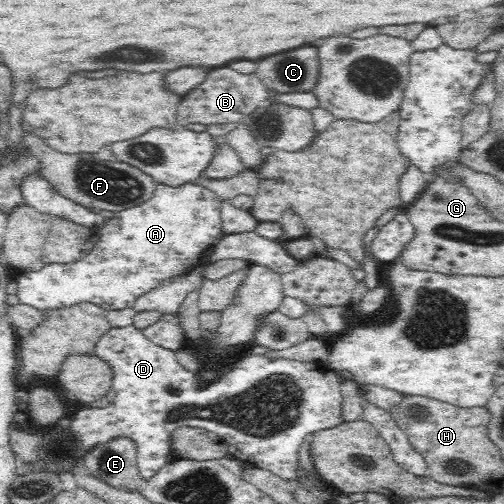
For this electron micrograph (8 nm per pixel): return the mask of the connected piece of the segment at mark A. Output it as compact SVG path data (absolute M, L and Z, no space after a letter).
M193 182L175 187L156 184L152 198L144 204L116 212L98 227L98 242L88 254L69 263L46 263L40 270L23 270L23 274L13 280L16 287L14 294L20 304L36 309L67 307L80 301L95 304L105 311L131 309L140 296L162 286L178 274L192 271L210 254L213 246L224 236L220 201L221 198L211 190Z

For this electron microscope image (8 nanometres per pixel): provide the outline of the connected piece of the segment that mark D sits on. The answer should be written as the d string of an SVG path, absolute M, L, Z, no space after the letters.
M133 324L124 328L111 328L108 332L105 332L99 339L95 346L95 352L93 353L98 357L106 366L108 366L109 372L112 373L111 386L115 389L115 397L112 402L109 402L108 406L104 408L85 408L74 412L72 416L62 417L60 420L56 420L54 424L48 426L35 426L32 425L28 420L15 419L11 423L7 424L7 437L8 446L11 455L18 462L18 465L24 465L28 468L28 472L40 473L40 472L51 472L52 474L59 475L61 472L71 472L72 468L76 468L77 465L82 465L83 459L88 452L92 452L94 448L99 447L100 444L111 443L112 440L126 439L133 442L133 446L137 450L137 467L139 468L141 481L147 481L152 478L164 465L170 463L171 450L171 432L177 428L190 427L200 428L202 430L211 432L218 437L225 439L233 451L238 453L241 457L241 462L249 464L250 466L263 468L283 477L296 477L293 474L293 464L298 463L297 450L302 440L309 438L313 432L330 428L331 426L342 423L339 420L339 404L340 404L340 393L339 386L342 381L340 374L330 369L326 364L320 362L298 362L298 360L286 360L286 358L278 358L278 356L270 356L270 354L248 354L243 356L237 362L232 364L232 368L228 372L219 375L215 380L208 382L203 385L195 385L194 380L188 372L179 370L177 363L174 361L175 356L173 352L166 350L164 347L160 348L156 346L152 341L148 340L142 331L136 328Z

